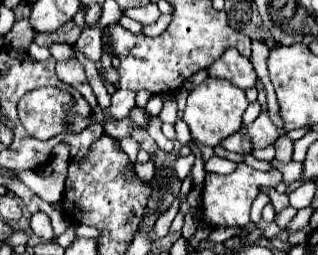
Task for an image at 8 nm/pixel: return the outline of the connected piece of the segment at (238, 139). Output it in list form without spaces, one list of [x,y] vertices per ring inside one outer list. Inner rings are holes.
[[[239,129],[237,133],[233,133],[233,135],[231,135],[229,139],[225,139],[221,145],[223,145],[225,149],[233,151],[233,153],[245,153],[245,151],[251,151],[251,143],[249,143],[249,139],[245,137],[243,129]]]

